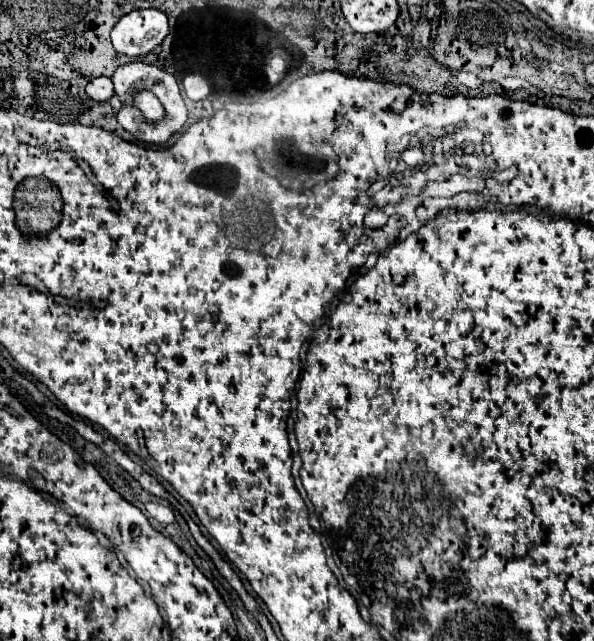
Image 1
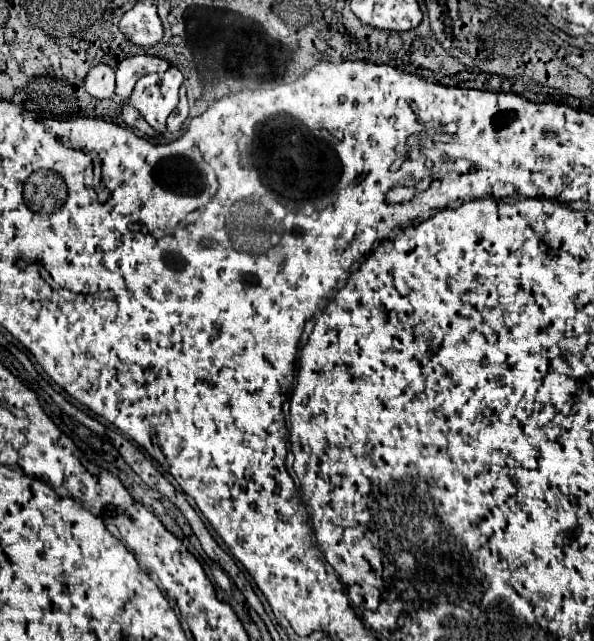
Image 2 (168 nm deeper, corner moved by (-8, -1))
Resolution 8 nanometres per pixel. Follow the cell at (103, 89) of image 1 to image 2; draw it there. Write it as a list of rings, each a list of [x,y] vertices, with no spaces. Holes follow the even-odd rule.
[[[108,65],[94,67],[84,81],[86,91],[96,99],[108,99],[114,95],[114,71]]]

